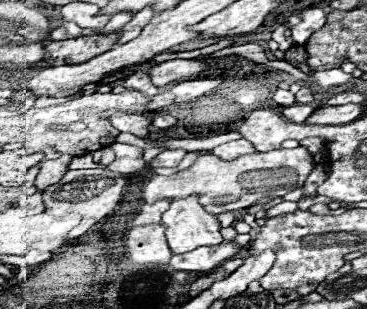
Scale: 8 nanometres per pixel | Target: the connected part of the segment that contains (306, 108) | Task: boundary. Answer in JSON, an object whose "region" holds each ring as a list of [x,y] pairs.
{"region":[[[294,103],[294,105],[286,107],[286,109],[282,111],[282,115],[294,123],[304,123],[304,119],[306,119],[312,111],[314,111],[312,105]]]}

